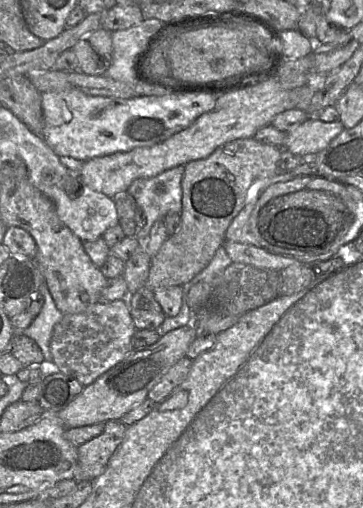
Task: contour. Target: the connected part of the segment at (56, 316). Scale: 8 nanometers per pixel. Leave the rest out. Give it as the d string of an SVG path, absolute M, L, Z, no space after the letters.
M45 280L41 283L39 291L44 297L44 304L39 314L33 318L22 334L33 339L40 347L44 355L46 371L54 370L52 367L50 341L54 326L62 319L64 314L56 307Z

